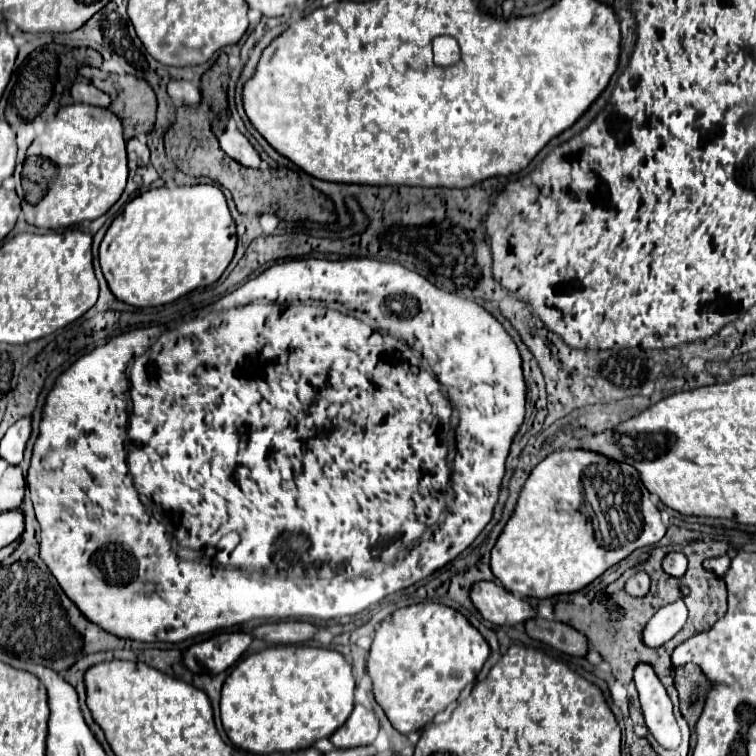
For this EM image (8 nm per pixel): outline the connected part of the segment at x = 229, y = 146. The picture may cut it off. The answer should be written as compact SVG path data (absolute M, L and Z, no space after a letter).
M229 127L223 135L219 135L219 143L221 143L221 149L229 157L239 161L241 165L253 167L253 169L257 169L261 165L261 157L257 153L257 149L237 127Z

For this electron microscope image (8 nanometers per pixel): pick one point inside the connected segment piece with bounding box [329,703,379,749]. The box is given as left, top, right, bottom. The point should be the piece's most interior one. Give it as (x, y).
(361, 728)

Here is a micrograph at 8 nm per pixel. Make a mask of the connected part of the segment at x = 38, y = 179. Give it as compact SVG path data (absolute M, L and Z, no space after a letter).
M85 103L61 107L45 133L27 149L21 181L23 213L35 227L59 229L101 217L121 197L127 183L127 151L119 117Z

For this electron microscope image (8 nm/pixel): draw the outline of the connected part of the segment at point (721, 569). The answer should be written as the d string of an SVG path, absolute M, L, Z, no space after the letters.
M723 555L723 557L713 557L713 559L707 559L707 561L703 563L703 567L705 567L707 571L715 573L717 577L723 577L723 575L725 575L725 571L729 569L729 563L731 563L731 559L729 559L727 555Z

